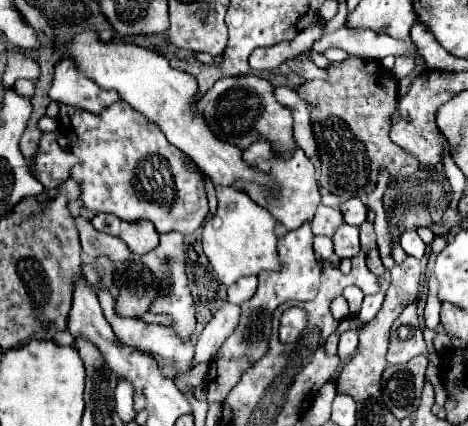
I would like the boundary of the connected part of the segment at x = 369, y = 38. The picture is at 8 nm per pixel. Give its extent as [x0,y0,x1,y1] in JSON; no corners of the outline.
[312,25,428,71]

